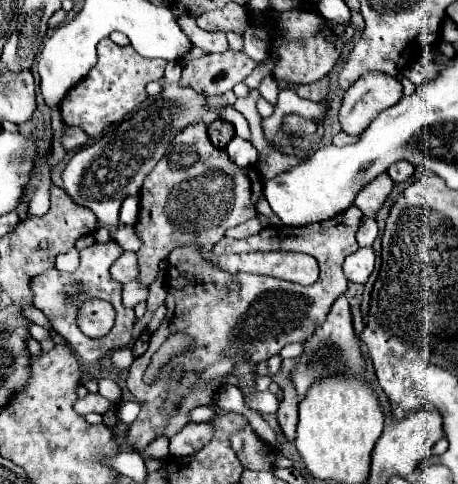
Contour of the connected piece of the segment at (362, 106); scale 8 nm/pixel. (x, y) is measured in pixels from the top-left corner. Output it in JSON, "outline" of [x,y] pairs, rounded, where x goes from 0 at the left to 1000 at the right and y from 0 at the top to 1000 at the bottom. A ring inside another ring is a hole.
{"outline":[[[803,149],[755,186],[742,223],[742,260],[764,281],[786,281],[799,260],[878,202],[878,174],[843,153]]]}

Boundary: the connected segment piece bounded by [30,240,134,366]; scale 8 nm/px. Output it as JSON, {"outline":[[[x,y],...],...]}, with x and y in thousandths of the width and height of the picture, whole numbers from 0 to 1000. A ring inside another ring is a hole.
{"outline":[[[245,496],[231,500],[231,504],[214,504],[214,500],[210,500],[205,508],[175,517],[175,550],[170,550],[166,562],[153,566],[153,562],[131,562],[131,558],[122,558],[122,554],[114,554],[114,558],[79,570],[79,574],[66,583],[66,591],[70,591],[70,599],[74,599],[74,632],[100,649],[100,657],[105,657],[109,669],[114,669],[114,678],[157,715],[157,723],[175,736],[175,744],[179,744],[183,756],[210,752],[210,748],[227,736],[227,727],[253,723],[253,719],[271,719],[271,715],[279,715],[284,702],[288,702],[293,640],[266,632],[266,616],[262,616],[266,591],[262,591],[253,579],[245,579],[245,570],[240,570],[240,562],[236,562],[240,545],[245,545],[262,525],[266,525],[266,512],[262,512],[253,500],[245,500]],[[192,616],[223,616],[223,620],[240,624],[240,628],[249,632],[249,640],[253,640],[249,678],[245,678],[231,694],[210,698],[210,702],[183,694],[183,690],[175,686],[175,678],[166,674],[166,640],[170,640],[170,632],[175,632],[183,620],[192,620]]]}

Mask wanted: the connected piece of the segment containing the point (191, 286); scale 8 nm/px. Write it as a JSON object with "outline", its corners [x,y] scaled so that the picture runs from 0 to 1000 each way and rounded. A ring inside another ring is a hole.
{"outline":[[[769,426],[712,459],[659,471],[585,467],[572,471],[568,483],[555,483],[546,492],[485,492],[467,508],[467,525],[533,525],[559,517],[638,517],[677,525],[699,545],[699,574],[686,583],[686,591],[655,591],[607,574],[555,574],[555,566],[493,566],[445,541],[424,508],[376,517],[367,529],[367,616],[358,624],[362,653],[345,682],[332,690],[323,723],[284,756],[284,773],[275,785],[279,806],[310,839],[301,864],[279,880],[279,921],[310,938],[314,926],[345,901],[376,905],[384,893],[393,893],[415,872],[415,847],[441,835],[463,835],[472,806],[480,806],[480,798],[493,793],[498,777],[507,777],[502,764],[511,764],[520,731],[537,731],[546,748],[568,752],[572,744],[607,731],[624,711],[659,711],[677,702],[690,674],[703,669],[712,649],[721,645],[725,624],[760,595],[760,579],[747,562],[747,541],[760,525],[782,517],[773,483],[790,446],[790,434]],[[507,583],[520,587],[515,599],[498,595],[498,587]],[[380,686],[406,686],[428,702],[424,719],[393,736],[402,760],[397,781],[376,785],[371,777],[354,773],[341,793],[314,793],[310,781],[328,748],[328,727],[341,727],[354,715],[354,694],[371,694]]]}

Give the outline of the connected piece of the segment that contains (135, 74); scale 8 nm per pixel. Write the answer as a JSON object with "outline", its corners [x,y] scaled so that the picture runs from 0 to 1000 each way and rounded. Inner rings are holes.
{"outline":[[[227,79],[214,91],[214,132],[131,211],[140,256],[170,260],[197,285],[214,285],[240,256],[266,252],[275,236],[301,227],[301,219],[319,207],[319,174],[328,165],[349,165],[358,140],[362,124],[314,120],[288,95],[258,95],[240,79]]]}

